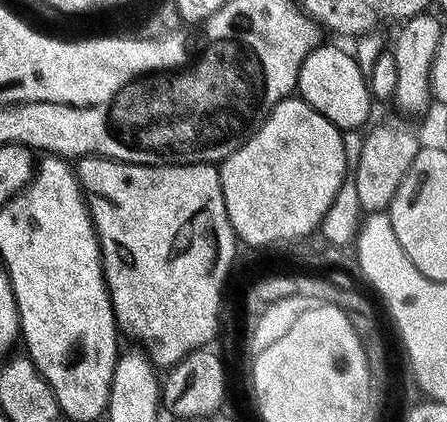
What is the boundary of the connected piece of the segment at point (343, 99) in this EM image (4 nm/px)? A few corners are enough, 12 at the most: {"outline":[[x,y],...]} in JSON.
{"outline":[[323,44],[296,94],[343,132],[371,121],[368,76]]}

